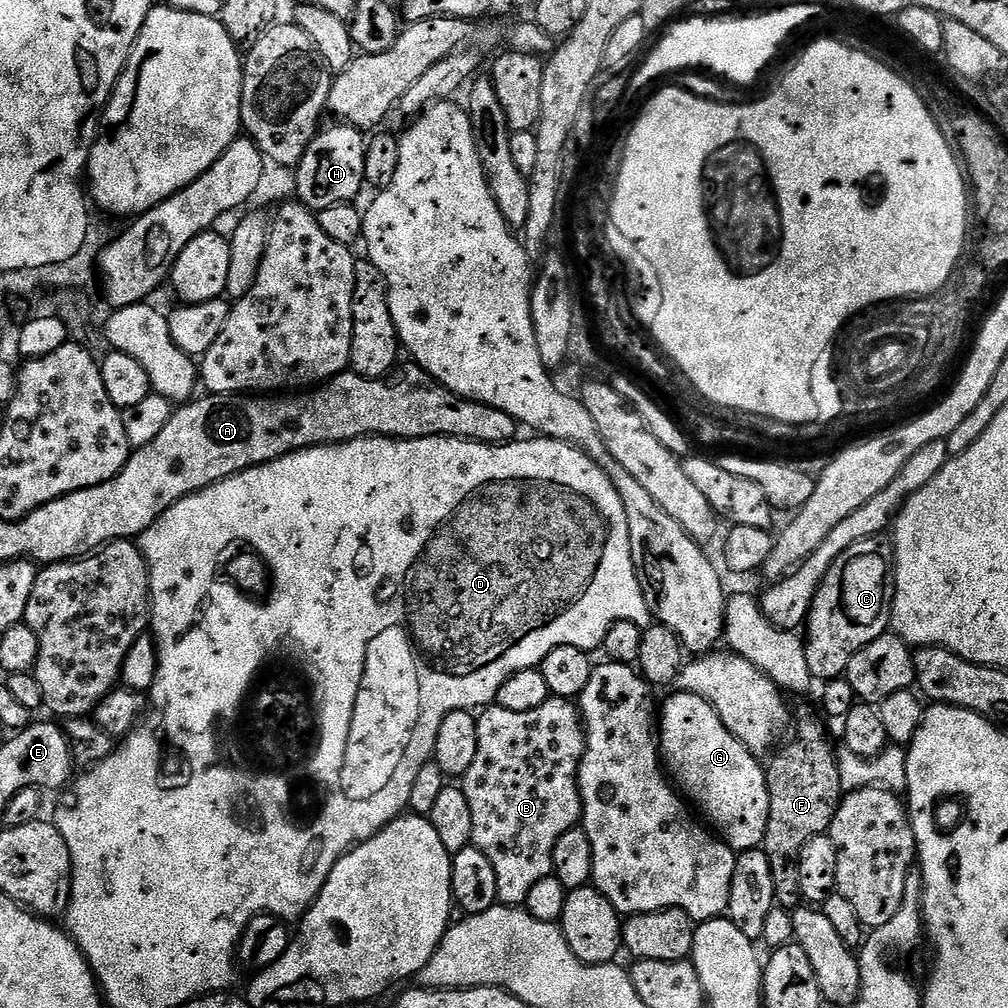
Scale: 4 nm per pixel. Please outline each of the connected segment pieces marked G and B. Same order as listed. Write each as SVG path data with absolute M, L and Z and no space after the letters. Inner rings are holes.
M677 690L672 694L658 712L660 755L671 779L693 805L700 807L699 815L733 852L759 849L770 814L765 765L723 725L708 700Z
M552 696L546 702L542 702L542 706L525 712L506 710L499 706L485 707L479 713L476 725L478 726L478 754L474 754L474 762L462 778L466 803L470 805L470 815L474 822L471 847L477 848L482 854L486 854L490 866L494 866L494 878L498 878L499 903L504 906L523 906L526 902L526 894L530 894L531 888L537 882L542 882L542 878L553 875L554 846L558 846L558 840L562 838L562 834L566 834L572 828L577 827L584 815L584 803L580 797L580 763L586 750L584 721L580 718L579 707L571 699L563 696Z

